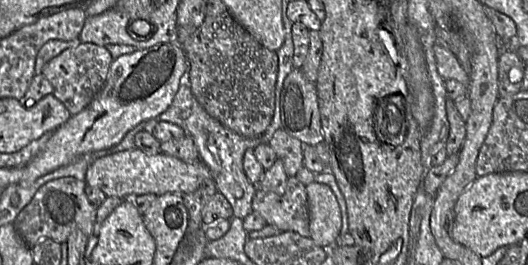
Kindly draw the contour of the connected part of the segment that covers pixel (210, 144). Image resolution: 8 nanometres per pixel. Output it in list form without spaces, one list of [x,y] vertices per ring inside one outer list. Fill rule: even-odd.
[[[187,80],[180,84],[170,107],[157,117],[158,119],[148,120],[145,130],[152,132],[159,121],[171,122],[183,128],[194,140],[200,160],[210,169],[216,182],[217,192],[223,194],[231,204],[233,218],[239,218],[243,222],[246,216],[253,213],[252,201],[258,190],[258,185],[254,185],[247,178],[243,169],[243,157],[247,149],[254,149],[261,144],[260,140],[256,139],[261,139],[264,133],[256,138],[246,138],[224,127],[211,117],[197,101]]]

